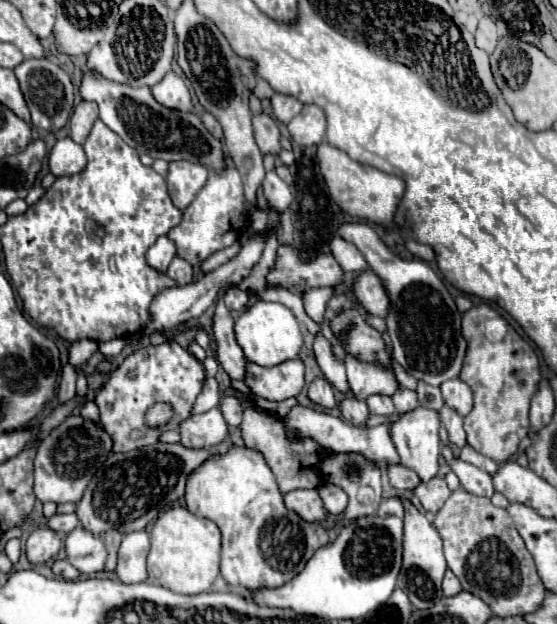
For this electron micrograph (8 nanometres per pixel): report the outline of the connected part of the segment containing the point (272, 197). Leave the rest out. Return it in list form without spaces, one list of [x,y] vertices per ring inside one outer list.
[[[274,170],[266,172],[266,178],[264,178],[264,194],[268,198],[268,202],[278,208],[280,212],[284,212],[290,202],[292,202],[292,196],[290,196],[290,188],[278,178],[278,174]]]

